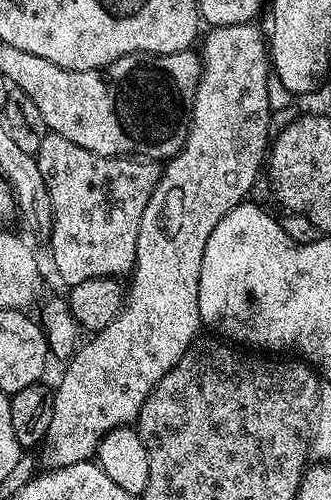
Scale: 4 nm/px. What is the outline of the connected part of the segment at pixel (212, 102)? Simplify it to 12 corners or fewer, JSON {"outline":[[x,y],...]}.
{"outline":[[212,27],[123,309],[54,385],[48,469],[196,343],[201,258],[269,152],[269,44]]}

